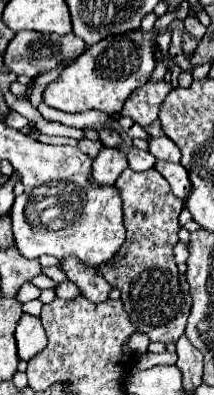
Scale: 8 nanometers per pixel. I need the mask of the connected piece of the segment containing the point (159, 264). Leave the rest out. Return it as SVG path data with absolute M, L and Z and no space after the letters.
M126 168L120 174L120 178L116 180L114 186L118 188L120 198L122 198L126 240L118 254L114 256L116 258L116 268L102 268L102 276L114 288L120 288L120 292L122 292L120 300L124 304L124 310L128 312L132 324L140 332L148 334L148 338L152 342L164 342L164 344L176 342L184 334L186 320L188 320L190 306L192 306L192 296L190 296L190 290L188 290L186 276L178 272L178 266L174 262L174 246L180 242L178 232L182 228L180 222L178 222L178 214L184 208L184 204L182 204L182 200L178 200L172 194L170 184L154 168L146 170L146 172L134 172L130 168Z

